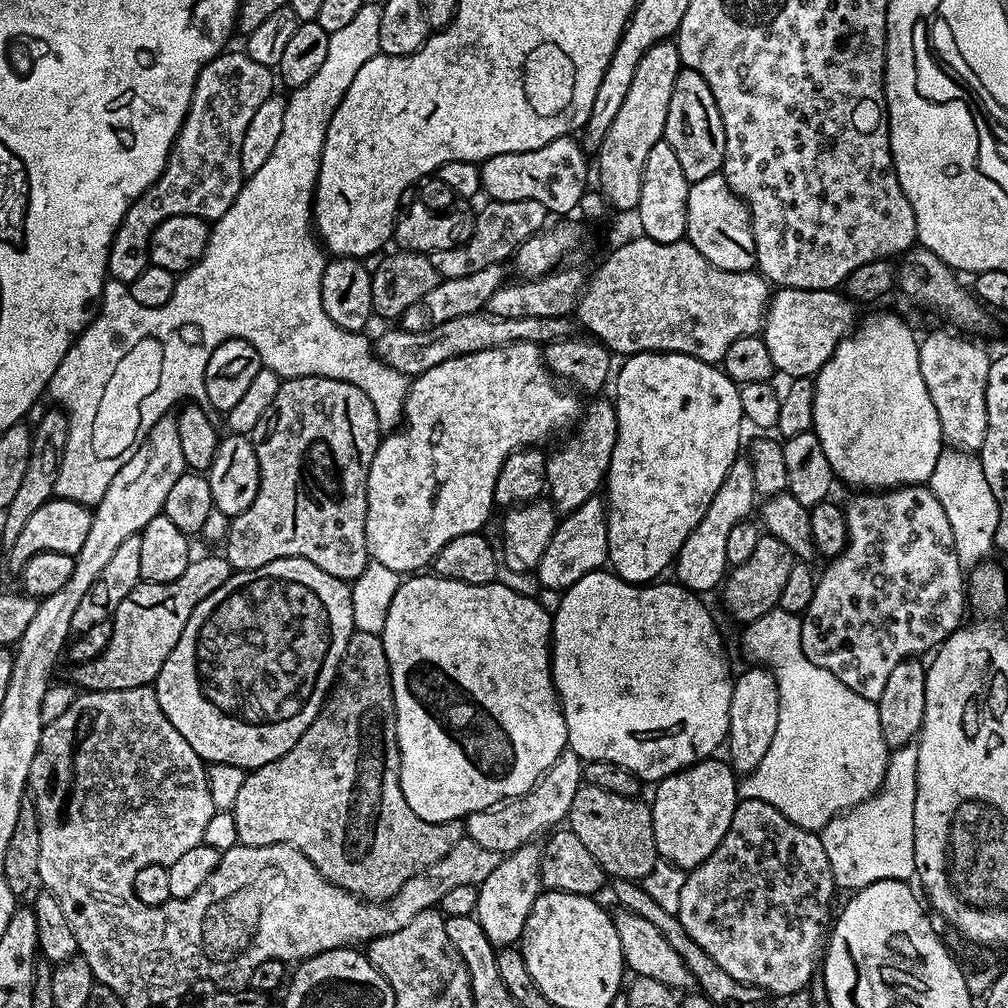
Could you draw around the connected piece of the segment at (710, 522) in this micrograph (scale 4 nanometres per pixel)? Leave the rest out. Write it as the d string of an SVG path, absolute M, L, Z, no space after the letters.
M738 458L730 466L722 486L718 486L718 494L714 494L714 502L706 506L706 514L702 514L702 522L694 526L690 538L686 538L682 550L676 555L675 579L697 594L712 592L715 588L717 591L730 568L726 558L726 542L730 538L730 530L734 530L738 522L749 519L757 504L758 497L754 486L752 463L747 458Z

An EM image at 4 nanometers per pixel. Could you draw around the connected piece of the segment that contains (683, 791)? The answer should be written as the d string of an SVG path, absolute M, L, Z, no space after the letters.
M716 759L700 760L681 772L667 776L655 785L656 797L650 800L654 822L654 842L659 859L668 860L685 870L697 868L703 860L710 858L710 854L714 854L718 842L722 842L734 818L734 810L738 803L738 776L733 772L731 763L727 759Z

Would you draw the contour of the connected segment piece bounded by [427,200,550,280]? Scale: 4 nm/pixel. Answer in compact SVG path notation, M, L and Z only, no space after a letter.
M488 200L485 208L477 214L472 224L472 233L466 241L457 243L446 250L427 253L429 262L438 270L443 279L466 278L478 270L486 270L486 266L504 264L531 236L536 235L549 223L550 213L542 202L519 200L518 202L502 202Z

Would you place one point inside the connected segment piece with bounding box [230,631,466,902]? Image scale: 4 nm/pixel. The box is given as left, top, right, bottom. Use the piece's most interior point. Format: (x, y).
(335, 796)

